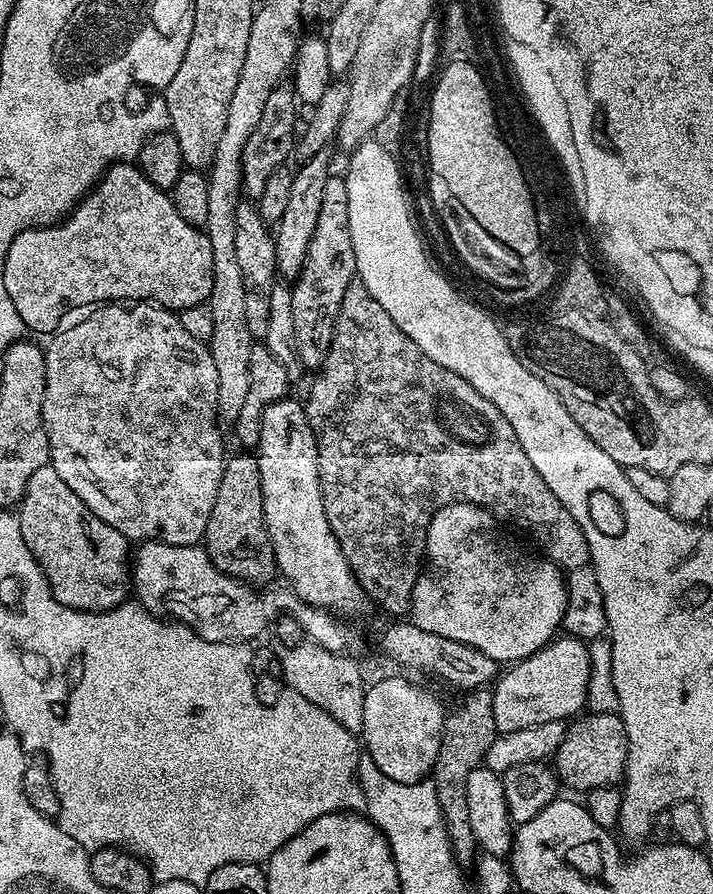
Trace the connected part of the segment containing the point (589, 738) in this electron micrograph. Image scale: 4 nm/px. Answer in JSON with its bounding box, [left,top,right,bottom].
[554,713,628,794]

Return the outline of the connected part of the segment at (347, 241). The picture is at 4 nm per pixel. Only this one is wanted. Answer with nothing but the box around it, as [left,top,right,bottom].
[291,174,357,370]

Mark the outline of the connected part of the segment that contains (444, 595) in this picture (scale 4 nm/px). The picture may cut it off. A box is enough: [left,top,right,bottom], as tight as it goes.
[410,504,568,662]

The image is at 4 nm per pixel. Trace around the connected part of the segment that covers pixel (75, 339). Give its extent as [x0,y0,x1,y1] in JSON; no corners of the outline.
[42,302,226,546]

